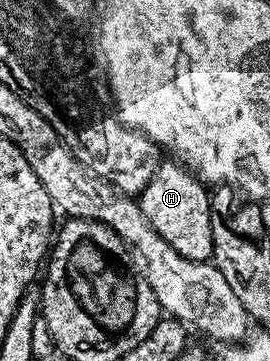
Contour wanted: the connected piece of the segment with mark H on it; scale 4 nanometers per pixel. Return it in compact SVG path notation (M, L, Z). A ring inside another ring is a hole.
M166 160L154 171L152 180L142 189L137 199L138 207L144 212L148 224L180 252L193 262L207 261L213 255L212 220L210 219L211 191L202 183L193 170L177 160Z

